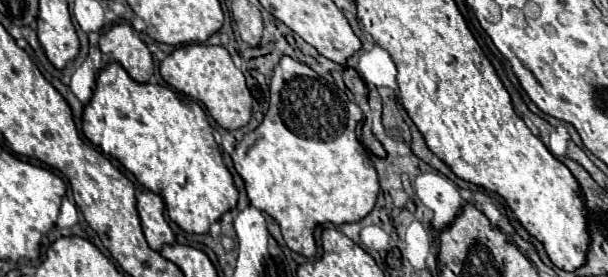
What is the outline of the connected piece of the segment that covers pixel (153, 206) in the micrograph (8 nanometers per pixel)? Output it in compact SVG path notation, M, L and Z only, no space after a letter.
M151 191L139 193L137 195L137 211L139 211L143 233L145 233L151 249L159 251L163 245L175 243L175 235L163 217L165 203L163 203L161 195L151 193Z

